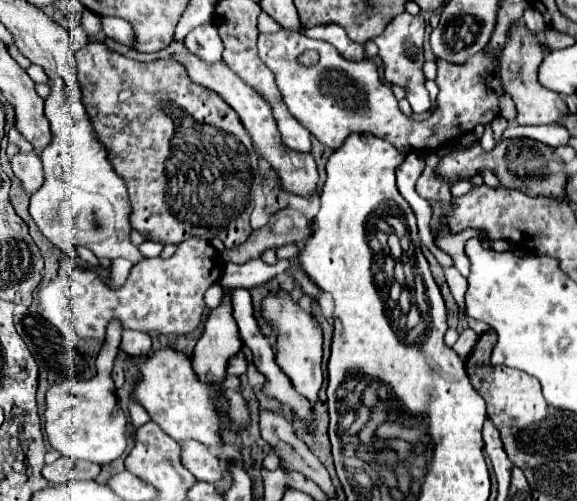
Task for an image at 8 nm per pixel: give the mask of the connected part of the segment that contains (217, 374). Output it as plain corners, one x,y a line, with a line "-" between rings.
224,295
222,305
210,311
204,333
194,347
192,355
194,371
198,373
202,382
218,384
228,375
226,361
240,349
242,339
238,335
236,321
232,317
230,297

